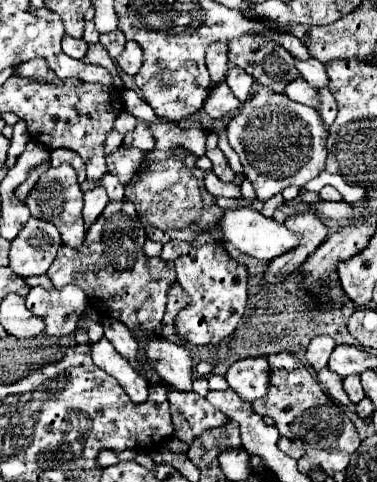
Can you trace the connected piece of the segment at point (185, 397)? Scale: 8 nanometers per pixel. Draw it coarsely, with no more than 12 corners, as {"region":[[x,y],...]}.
{"region":[[163,384],[175,440],[193,444],[229,418],[193,390]]}

